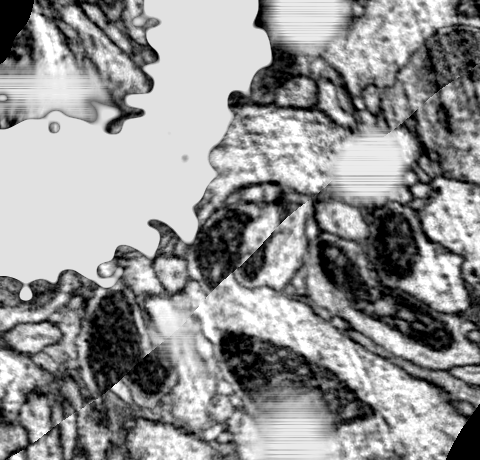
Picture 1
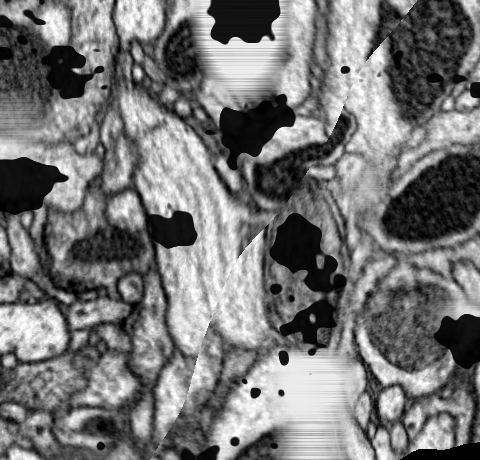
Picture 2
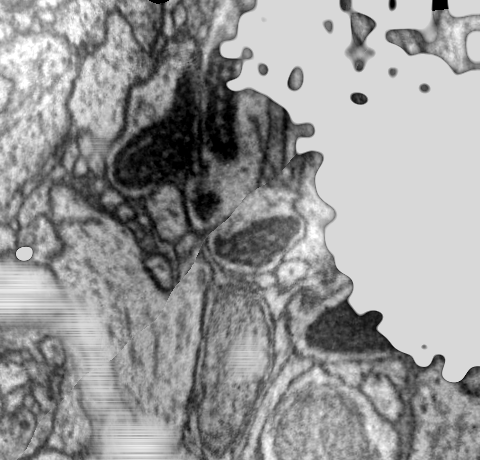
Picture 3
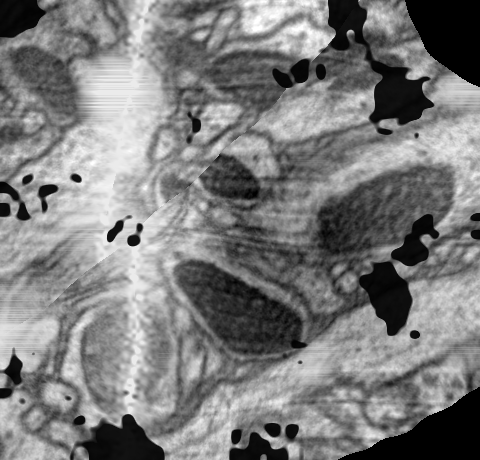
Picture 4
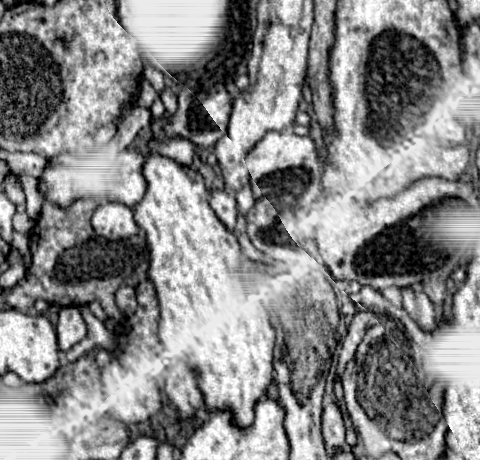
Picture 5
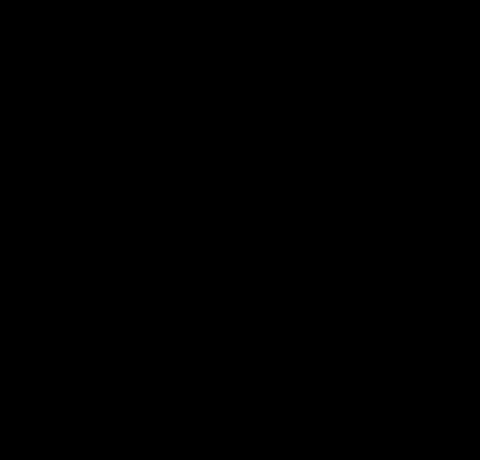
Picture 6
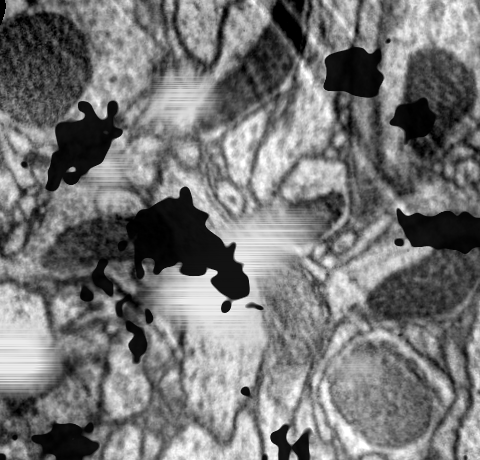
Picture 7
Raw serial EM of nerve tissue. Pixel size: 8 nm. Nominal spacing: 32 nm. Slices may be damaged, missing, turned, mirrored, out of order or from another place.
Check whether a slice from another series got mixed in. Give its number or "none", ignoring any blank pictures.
none

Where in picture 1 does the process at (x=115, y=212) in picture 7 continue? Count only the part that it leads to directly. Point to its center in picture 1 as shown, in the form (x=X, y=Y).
(x=299, y=93)

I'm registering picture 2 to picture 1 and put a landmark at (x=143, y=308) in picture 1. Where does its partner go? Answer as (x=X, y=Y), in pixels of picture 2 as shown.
(x=388, y=187)

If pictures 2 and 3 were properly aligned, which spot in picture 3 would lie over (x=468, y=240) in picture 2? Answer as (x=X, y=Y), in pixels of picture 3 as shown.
(x=391, y=360)

